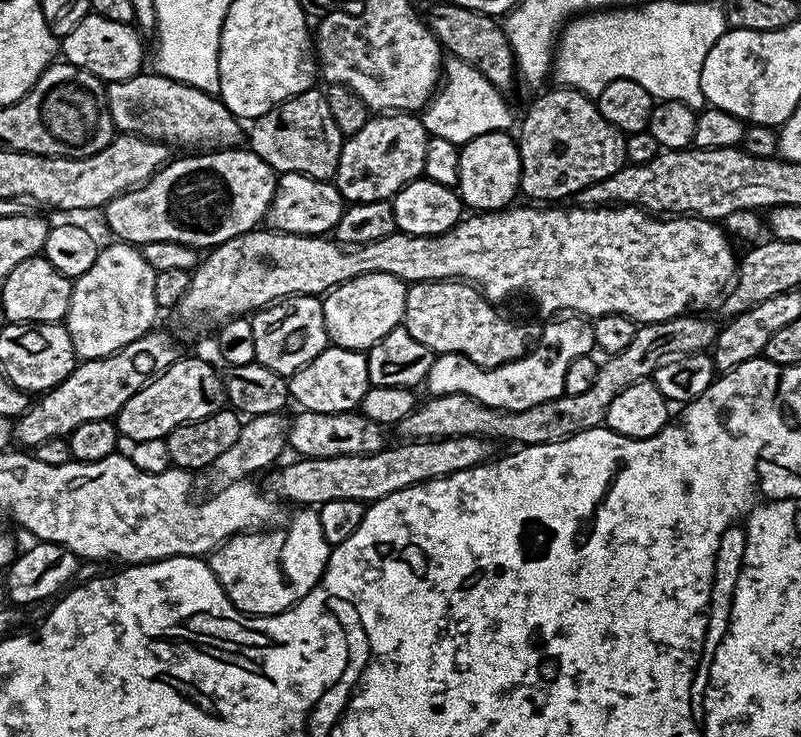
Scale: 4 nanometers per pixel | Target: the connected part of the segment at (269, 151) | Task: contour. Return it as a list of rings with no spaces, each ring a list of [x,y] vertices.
[[[309,90],[283,100],[276,108],[271,108],[264,116],[251,121],[252,133],[246,140],[250,151],[258,154],[262,162],[272,167],[273,172],[283,174],[293,172],[309,176],[315,180],[331,181],[340,161],[342,137],[334,118],[330,118],[330,106],[324,92]]]

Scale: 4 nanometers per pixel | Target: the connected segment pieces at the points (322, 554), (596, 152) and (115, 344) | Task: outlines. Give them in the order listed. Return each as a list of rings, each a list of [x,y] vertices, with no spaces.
[[[300,510],[296,517],[285,526],[284,532],[247,530],[232,536],[211,553],[212,575],[218,578],[220,591],[228,595],[228,601],[249,616],[272,616],[284,612],[301,600],[322,578],[328,564],[330,546],[326,534],[322,534],[320,513],[316,510]]]
[[[552,86],[549,92],[544,92],[532,105],[528,108],[528,113],[524,116],[524,121],[520,124],[520,136],[518,135],[518,147],[520,150],[520,192],[528,195],[532,202],[564,202],[567,196],[575,197],[592,184],[602,182],[606,178],[610,178],[618,170],[622,170],[626,166],[626,136],[625,133],[619,132],[610,122],[606,122],[606,118],[602,118],[602,114],[596,108],[595,99],[591,96],[584,95],[583,92],[575,92],[572,88],[563,86]]]
[[[112,242],[105,252],[103,249],[97,255],[94,266],[90,266],[90,270],[86,270],[86,274],[75,277],[68,303],[66,327],[77,357],[81,361],[113,356],[115,352],[122,350],[139,336],[153,331],[152,319],[158,315],[158,309],[154,302],[155,281],[156,272],[146,262],[143,251],[139,247],[123,242]]]

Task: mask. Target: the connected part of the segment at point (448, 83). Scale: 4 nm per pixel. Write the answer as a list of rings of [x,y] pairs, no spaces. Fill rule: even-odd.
[[[455,58],[442,68],[442,83],[422,112],[424,129],[429,137],[441,136],[458,146],[463,146],[478,134],[503,132],[511,129],[512,112],[508,109],[505,93],[491,84],[473,64]]]

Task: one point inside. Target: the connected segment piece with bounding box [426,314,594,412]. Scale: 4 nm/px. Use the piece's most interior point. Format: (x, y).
(536, 377)

